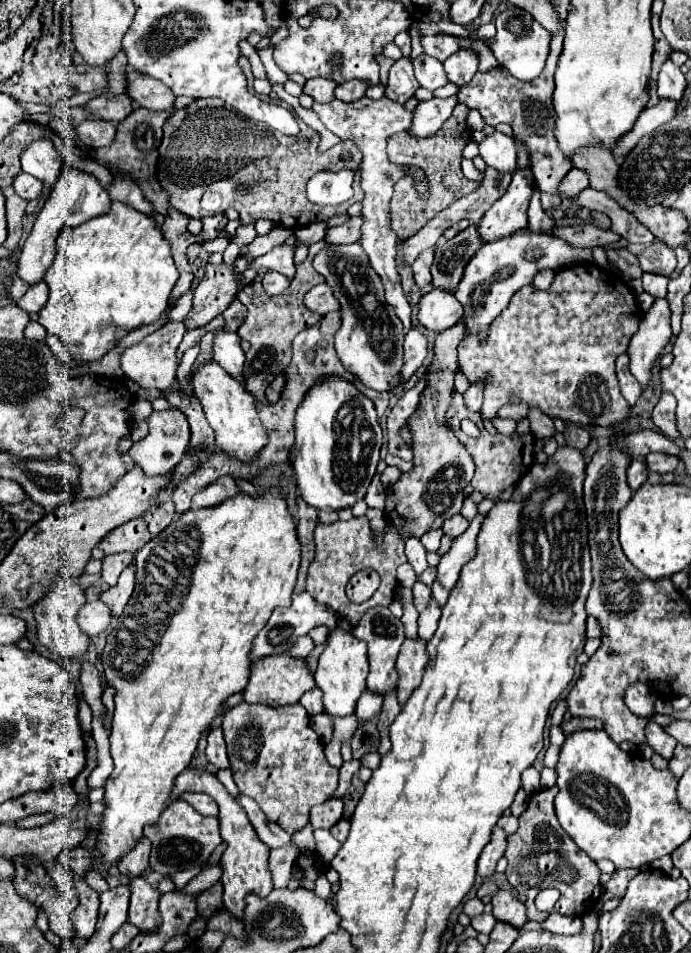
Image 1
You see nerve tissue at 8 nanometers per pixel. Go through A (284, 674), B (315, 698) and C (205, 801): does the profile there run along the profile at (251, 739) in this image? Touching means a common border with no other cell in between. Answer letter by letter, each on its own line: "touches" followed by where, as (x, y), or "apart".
A: touches (269, 705)
B: touches (305, 709)
C: apart

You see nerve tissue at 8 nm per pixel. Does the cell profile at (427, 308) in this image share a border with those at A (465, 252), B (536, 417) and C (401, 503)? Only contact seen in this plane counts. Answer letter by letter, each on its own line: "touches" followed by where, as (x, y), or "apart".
A: touches (443, 288)
B: apart
C: touches (450, 327)

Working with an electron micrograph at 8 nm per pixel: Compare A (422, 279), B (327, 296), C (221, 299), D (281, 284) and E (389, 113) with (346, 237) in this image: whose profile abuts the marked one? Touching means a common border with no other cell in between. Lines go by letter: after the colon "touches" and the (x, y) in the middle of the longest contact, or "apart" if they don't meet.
A: apart
B: apart
C: apart
D: apart
E: touches (360, 227)

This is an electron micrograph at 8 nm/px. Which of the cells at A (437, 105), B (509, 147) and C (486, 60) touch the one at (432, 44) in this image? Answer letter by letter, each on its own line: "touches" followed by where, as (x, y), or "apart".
A: apart
B: apart
C: touches (457, 41)

